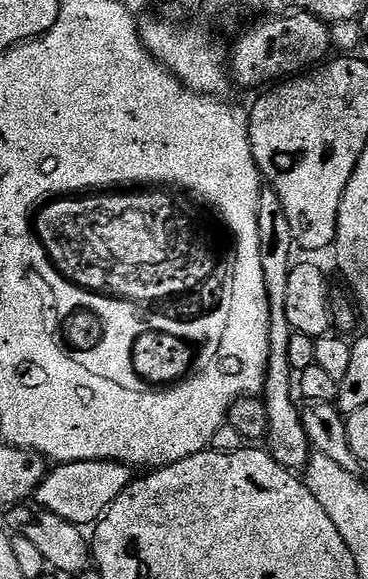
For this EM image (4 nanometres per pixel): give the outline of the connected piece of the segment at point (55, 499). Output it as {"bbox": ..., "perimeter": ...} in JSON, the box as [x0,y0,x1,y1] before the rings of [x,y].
{"bbox":[34,459,133,525],"perimeter":[[[112,459],[101,461],[77,461],[52,466],[47,476],[35,490],[34,502],[45,507],[49,513],[57,513],[57,517],[65,517],[65,521],[76,525],[94,525],[117,501],[120,493],[127,488],[133,478],[132,468],[126,463],[114,463]]]}

